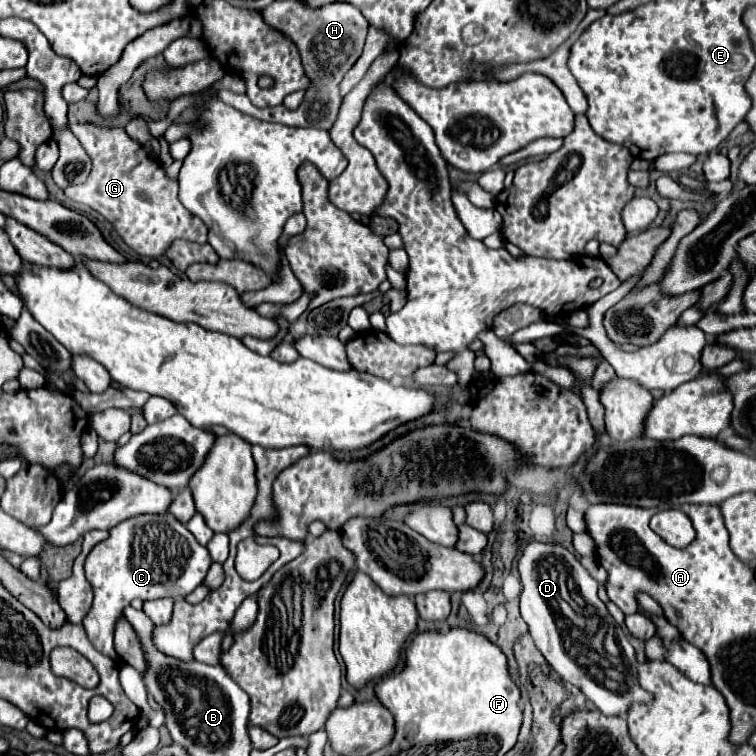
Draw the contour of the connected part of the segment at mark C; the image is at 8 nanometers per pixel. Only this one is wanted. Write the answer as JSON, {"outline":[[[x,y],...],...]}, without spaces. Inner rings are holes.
{"outline":[[[171,513],[137,515],[109,529],[109,537],[97,543],[85,559],[85,577],[93,585],[94,599],[82,624],[89,641],[103,655],[117,659],[113,649],[113,623],[133,599],[187,597],[203,583],[211,565],[209,551]]]}

